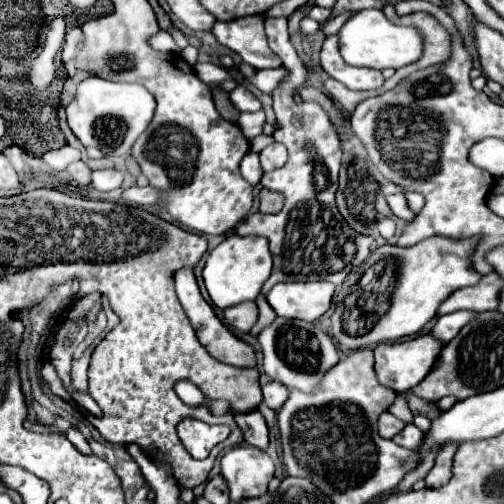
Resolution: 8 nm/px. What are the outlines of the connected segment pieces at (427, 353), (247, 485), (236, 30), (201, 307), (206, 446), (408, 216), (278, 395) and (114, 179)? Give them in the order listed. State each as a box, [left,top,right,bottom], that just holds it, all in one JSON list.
[[373,332,443,392],[221,446,275,502],[213,16,281,68],[175,268,257,368],[177,418,229,460],[387,194,415,220],[263,382,289,410],[93,168,123,192]]

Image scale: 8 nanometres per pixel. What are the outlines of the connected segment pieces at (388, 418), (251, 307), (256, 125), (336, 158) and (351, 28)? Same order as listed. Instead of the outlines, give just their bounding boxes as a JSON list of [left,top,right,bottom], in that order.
[[379,412,405,438],[223,302,257,332],[239,110,265,140],[235,78,371,296],[339,10,423,70]]

